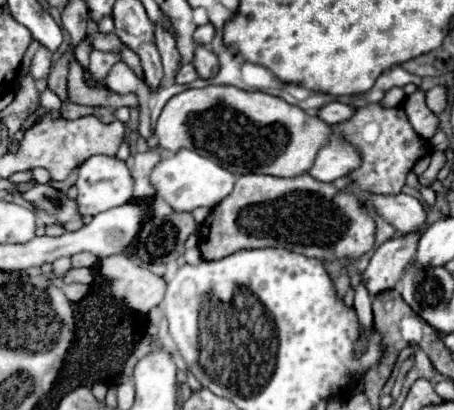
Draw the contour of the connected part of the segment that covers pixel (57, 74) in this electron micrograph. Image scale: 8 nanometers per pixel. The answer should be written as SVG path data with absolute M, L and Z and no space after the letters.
M66 52L56 66L52 68L48 76L48 88L58 94L58 98L64 102L66 100L66 76L68 76L68 60L74 56L74 52Z

